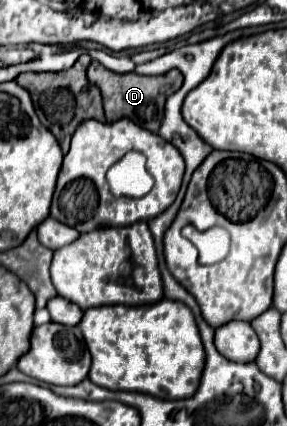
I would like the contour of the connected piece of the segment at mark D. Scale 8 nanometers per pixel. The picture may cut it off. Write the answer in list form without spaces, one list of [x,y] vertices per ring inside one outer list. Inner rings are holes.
[[[91,61],[89,69],[87,69],[87,77],[91,83],[95,83],[101,93],[103,93],[103,105],[105,105],[105,117],[109,123],[117,121],[117,119],[131,119],[133,123],[157,133],[161,119],[163,119],[163,109],[165,109],[165,99],[175,93],[181,83],[183,83],[183,75],[179,69],[171,69],[165,75],[157,75],[157,77],[145,77],[145,75],[137,75],[137,73],[113,73],[109,69],[105,69],[99,61]]]

